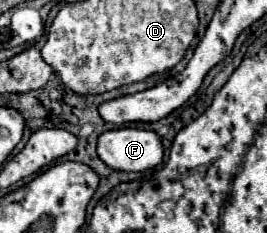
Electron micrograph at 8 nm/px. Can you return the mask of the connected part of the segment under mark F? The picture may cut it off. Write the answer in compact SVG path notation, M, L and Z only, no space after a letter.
M123 127L99 135L97 155L109 169L147 171L163 161L163 145L155 131Z

